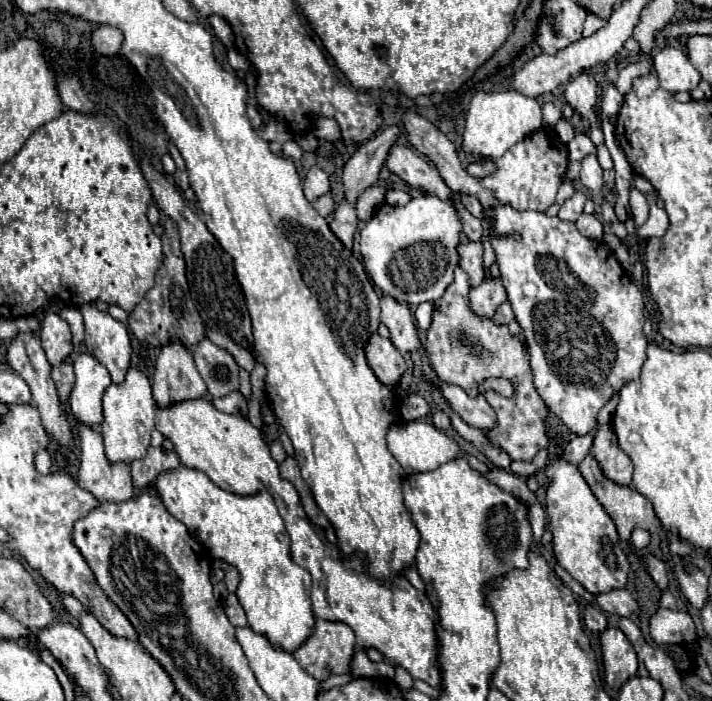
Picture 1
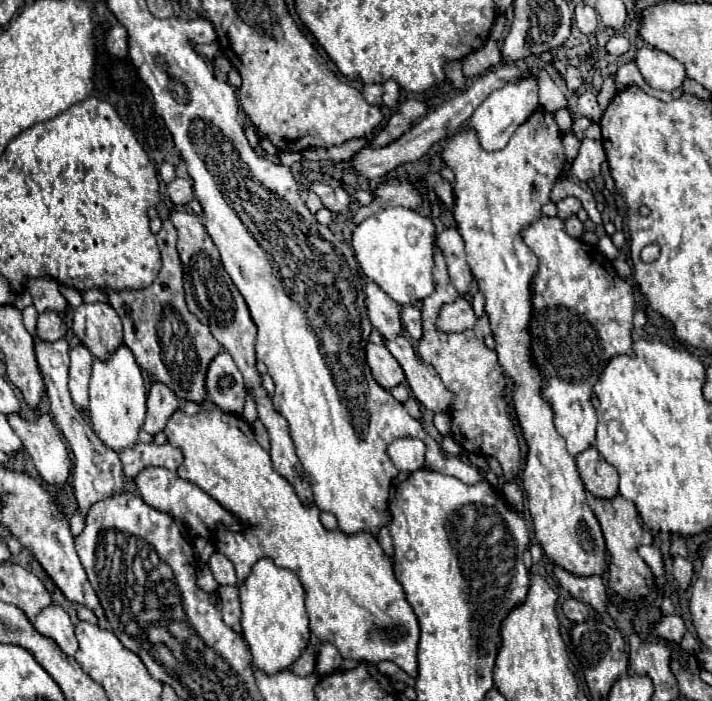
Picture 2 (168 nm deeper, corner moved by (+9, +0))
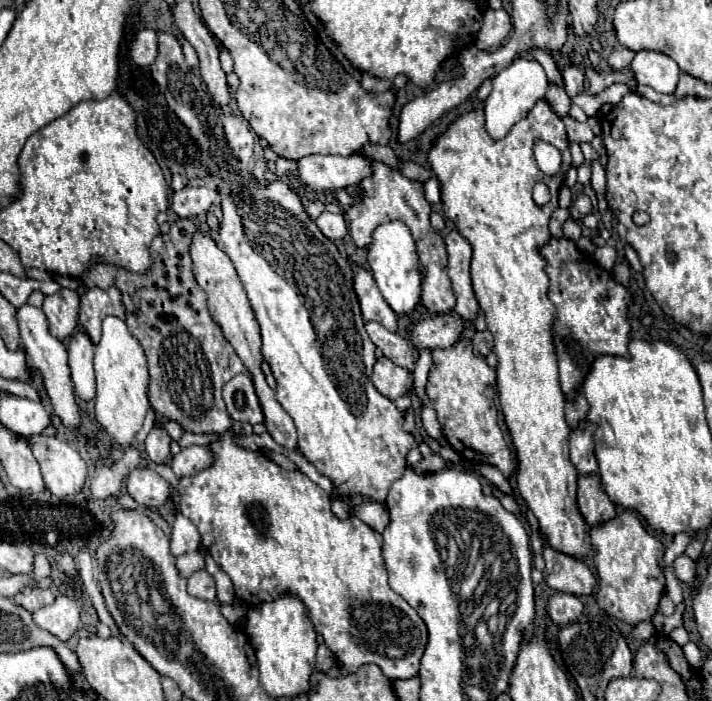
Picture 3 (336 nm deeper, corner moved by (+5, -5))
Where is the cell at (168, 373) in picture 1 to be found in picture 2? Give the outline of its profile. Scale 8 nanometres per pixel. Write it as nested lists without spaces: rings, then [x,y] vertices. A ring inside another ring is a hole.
[[[153,383],[151,393],[147,395],[147,417],[143,429],[151,437],[155,437],[165,429],[169,417],[179,409],[179,405],[181,401],[177,399],[177,395],[173,395],[173,391],[169,391],[169,387],[165,387],[163,383]]]

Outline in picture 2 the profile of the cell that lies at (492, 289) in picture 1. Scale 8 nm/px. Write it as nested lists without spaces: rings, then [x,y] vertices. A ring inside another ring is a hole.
[[[459,297],[455,303],[443,305],[437,315],[437,331],[441,333],[459,333],[465,329],[473,329],[477,317],[473,313],[471,303],[465,297]]]

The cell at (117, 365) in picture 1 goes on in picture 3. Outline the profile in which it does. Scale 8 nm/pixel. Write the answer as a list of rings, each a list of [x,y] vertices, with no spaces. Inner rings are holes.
[[[117,288],[87,290],[85,296],[81,298],[79,324],[83,326],[85,334],[93,340],[93,344],[97,344],[97,340],[101,338],[101,320],[105,320],[105,316],[117,316],[121,320],[125,318],[119,290]]]

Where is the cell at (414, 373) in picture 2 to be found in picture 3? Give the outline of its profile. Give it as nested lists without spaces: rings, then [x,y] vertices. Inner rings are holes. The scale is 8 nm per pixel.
[[[367,322],[365,324],[367,328],[367,334],[369,338],[373,340],[375,346],[381,348],[383,356],[389,358],[391,362],[395,362],[397,366],[413,372],[415,370],[415,358],[413,358],[413,344],[399,336],[399,334],[393,334],[389,330],[385,330],[381,324],[377,322]]]

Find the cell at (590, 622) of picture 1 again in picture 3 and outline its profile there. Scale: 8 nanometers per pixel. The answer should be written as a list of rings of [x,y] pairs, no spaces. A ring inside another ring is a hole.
[[[555,594],[547,602],[547,614],[559,626],[571,624],[583,614],[583,602],[573,594]]]

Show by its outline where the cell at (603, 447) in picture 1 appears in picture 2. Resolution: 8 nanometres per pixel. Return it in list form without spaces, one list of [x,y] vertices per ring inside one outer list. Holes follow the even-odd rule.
[[[589,447],[589,451],[577,455],[575,461],[577,461],[579,475],[585,483],[585,489],[591,495],[599,499],[611,499],[617,495],[617,483],[619,483],[617,469],[605,463],[605,459],[601,459],[595,447]]]

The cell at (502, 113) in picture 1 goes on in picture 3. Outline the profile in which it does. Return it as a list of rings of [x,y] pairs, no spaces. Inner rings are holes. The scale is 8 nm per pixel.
[[[517,58],[511,66],[507,66],[505,70],[501,70],[493,78],[493,90],[491,90],[489,98],[483,104],[487,134],[493,140],[503,140],[509,134],[509,130],[513,128],[513,124],[517,124],[519,120],[523,120],[529,114],[529,110],[535,106],[537,100],[545,98],[547,88],[549,88],[549,84],[547,84],[545,72],[541,68],[541,64],[535,62],[535,60]]]

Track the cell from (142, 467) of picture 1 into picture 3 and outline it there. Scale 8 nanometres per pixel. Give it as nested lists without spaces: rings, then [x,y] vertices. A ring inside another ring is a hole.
[[[187,446],[187,448],[181,448],[181,452],[177,456],[171,456],[169,466],[177,478],[183,478],[183,476],[191,476],[191,474],[197,474],[197,472],[209,468],[211,462],[213,462],[213,458],[207,448]]]

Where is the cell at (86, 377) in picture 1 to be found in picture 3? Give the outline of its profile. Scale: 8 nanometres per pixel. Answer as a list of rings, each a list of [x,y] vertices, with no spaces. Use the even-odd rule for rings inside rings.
[[[75,332],[69,342],[69,368],[75,384],[75,392],[83,402],[95,398],[95,376],[93,376],[93,354],[95,346],[91,344],[85,332]]]

